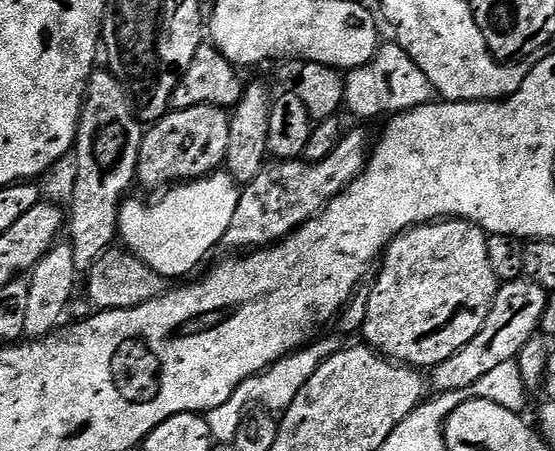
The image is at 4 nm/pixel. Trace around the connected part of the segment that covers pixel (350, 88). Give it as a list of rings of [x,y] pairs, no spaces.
[[[397,42],[382,43],[375,52],[375,56],[364,67],[350,69],[344,79],[344,105],[361,118],[373,118],[381,114],[391,116],[415,108],[417,105],[430,103],[434,95],[434,88],[429,82],[428,76]]]

